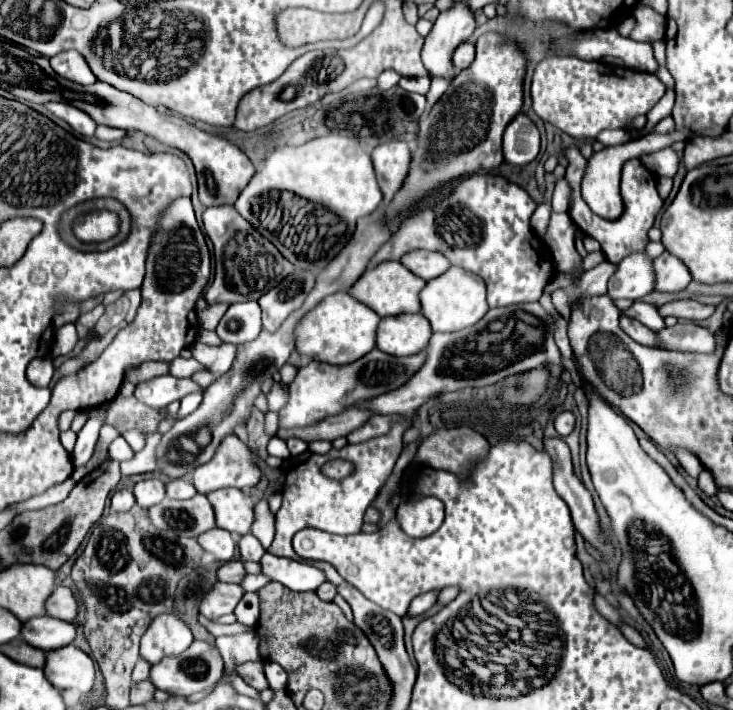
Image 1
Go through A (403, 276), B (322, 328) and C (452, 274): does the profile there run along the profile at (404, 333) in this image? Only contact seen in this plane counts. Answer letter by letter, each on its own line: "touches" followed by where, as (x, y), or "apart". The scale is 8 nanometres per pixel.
A: touches (401, 313)
B: touches (376, 331)
C: touches (428, 321)

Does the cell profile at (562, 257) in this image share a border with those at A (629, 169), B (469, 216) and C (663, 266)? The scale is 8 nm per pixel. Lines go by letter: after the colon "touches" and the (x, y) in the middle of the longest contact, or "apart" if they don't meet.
A: touches (572, 221)
B: touches (551, 255)
C: apart

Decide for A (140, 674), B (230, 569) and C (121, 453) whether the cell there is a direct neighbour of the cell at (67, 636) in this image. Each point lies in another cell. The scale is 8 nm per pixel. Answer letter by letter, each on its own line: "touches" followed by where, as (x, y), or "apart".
A: apart
B: apart
C: apart

